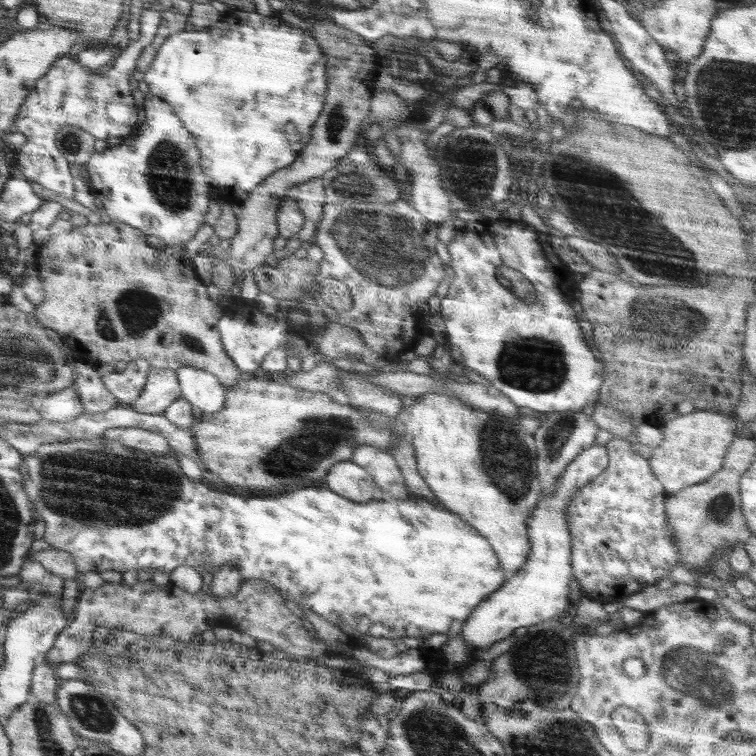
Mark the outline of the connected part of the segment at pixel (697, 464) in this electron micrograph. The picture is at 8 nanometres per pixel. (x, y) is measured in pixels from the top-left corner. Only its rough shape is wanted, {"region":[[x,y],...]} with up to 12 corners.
{"region":[[708,408],[662,426],[648,459],[666,495],[722,468],[736,423]]}

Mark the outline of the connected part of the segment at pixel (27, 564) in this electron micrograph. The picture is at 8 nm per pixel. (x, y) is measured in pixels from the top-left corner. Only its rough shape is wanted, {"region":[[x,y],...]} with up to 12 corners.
{"region":[[44,538],[34,540],[20,567],[19,584],[28,586],[26,604],[40,598],[62,600],[64,577],[38,561],[49,549]]}

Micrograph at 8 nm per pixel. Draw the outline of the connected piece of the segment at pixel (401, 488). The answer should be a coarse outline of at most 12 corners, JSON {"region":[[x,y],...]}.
{"region":[[363,444],[350,460],[392,499],[409,488],[390,452]]}

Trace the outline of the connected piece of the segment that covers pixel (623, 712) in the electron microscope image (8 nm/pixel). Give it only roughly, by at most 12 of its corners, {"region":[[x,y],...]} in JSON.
{"region":[[630,707],[613,712],[613,724],[632,750],[651,742],[648,722]]}

